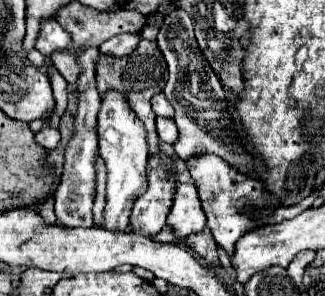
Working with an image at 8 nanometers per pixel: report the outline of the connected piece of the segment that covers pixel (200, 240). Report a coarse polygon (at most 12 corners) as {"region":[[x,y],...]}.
{"region":[[209,230],[185,240],[195,254],[219,268],[217,244]]}

